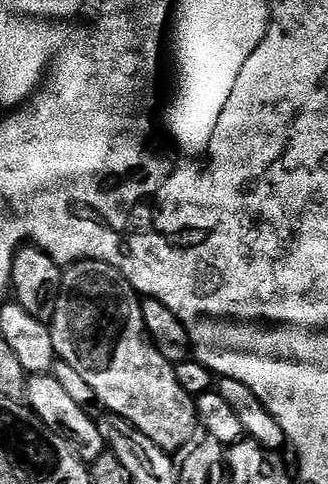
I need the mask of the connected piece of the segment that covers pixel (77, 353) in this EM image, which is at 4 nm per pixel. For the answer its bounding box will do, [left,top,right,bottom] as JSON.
[49,259,199,453]

